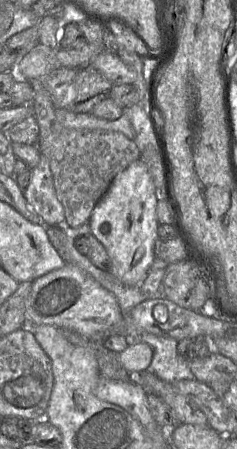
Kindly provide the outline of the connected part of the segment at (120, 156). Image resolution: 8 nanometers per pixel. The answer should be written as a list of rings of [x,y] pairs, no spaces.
[[[30,79],[34,89],[32,114],[39,126],[37,147],[49,160],[57,197],[64,208],[65,223],[79,227],[89,221],[95,205],[103,197],[114,178],[131,163],[140,159],[134,140],[120,132],[82,130],[64,127],[57,121],[56,108],[43,79]]]

